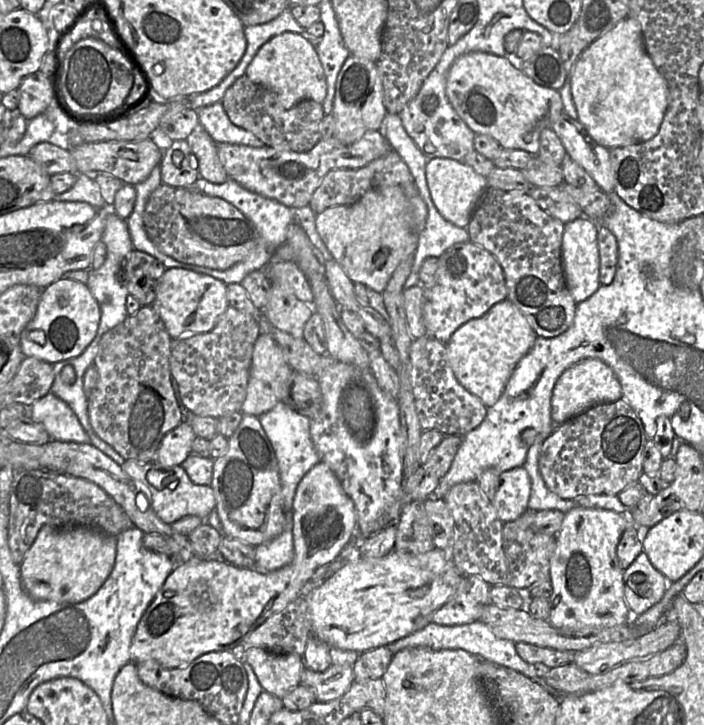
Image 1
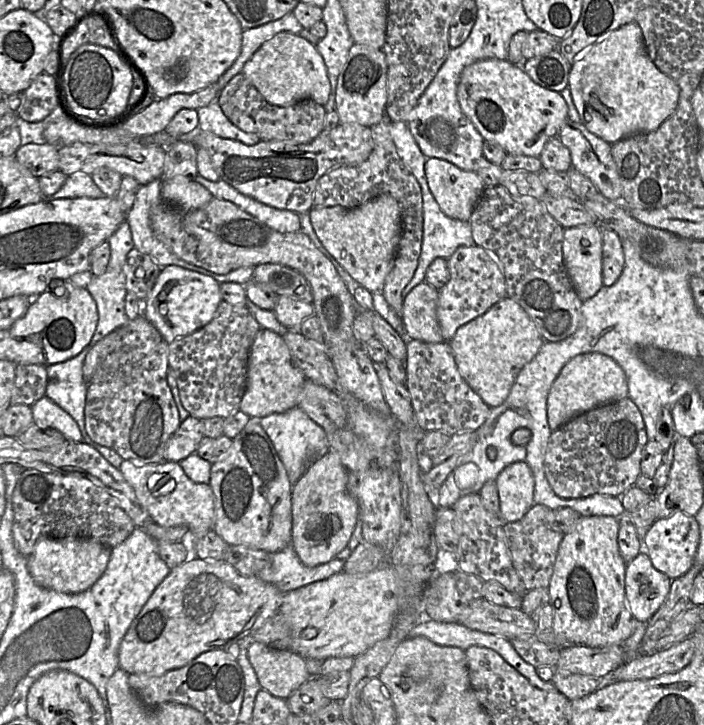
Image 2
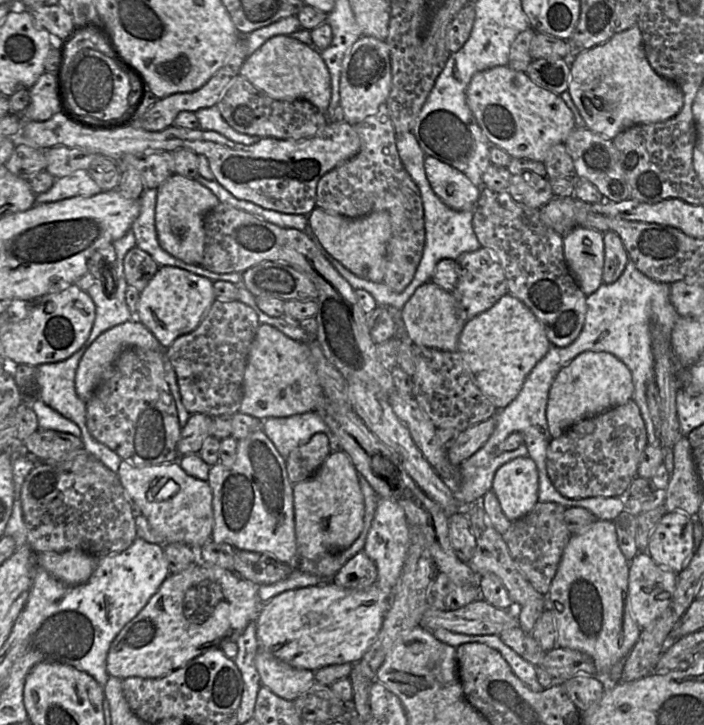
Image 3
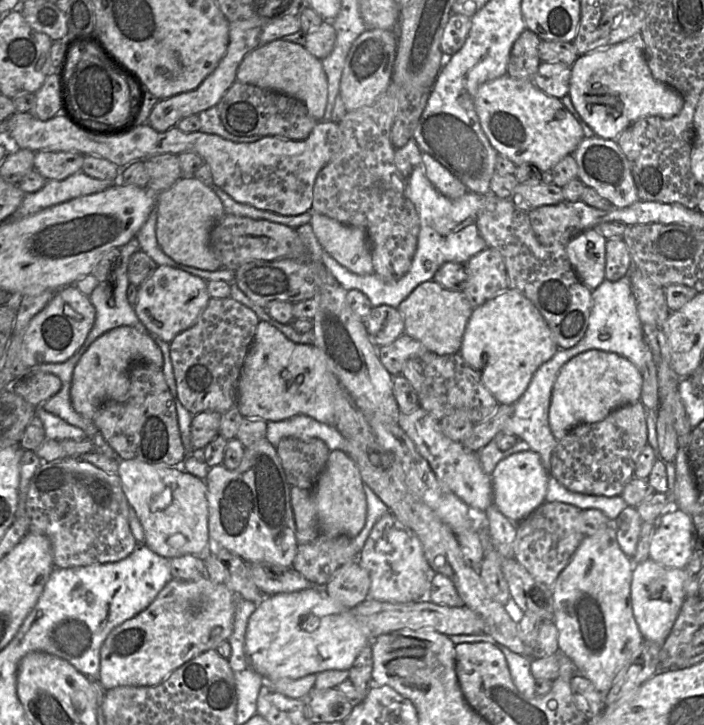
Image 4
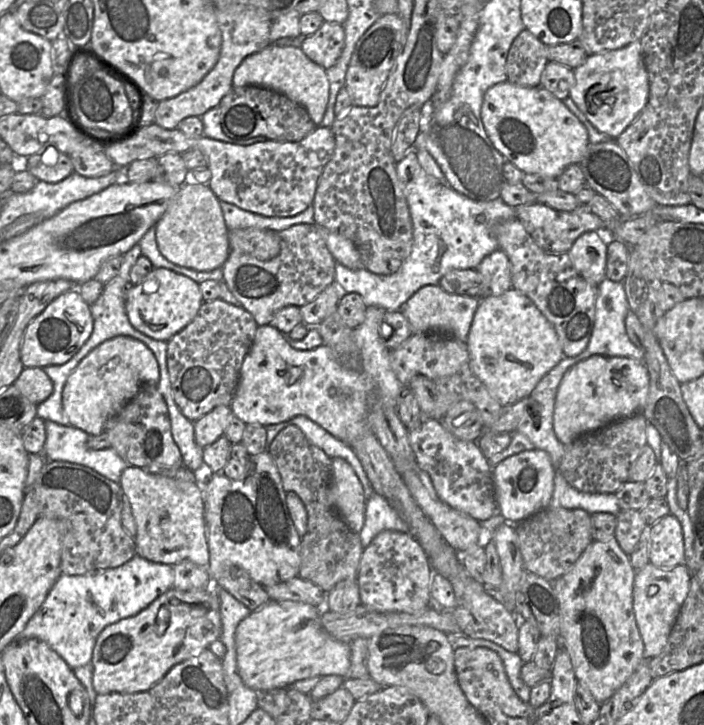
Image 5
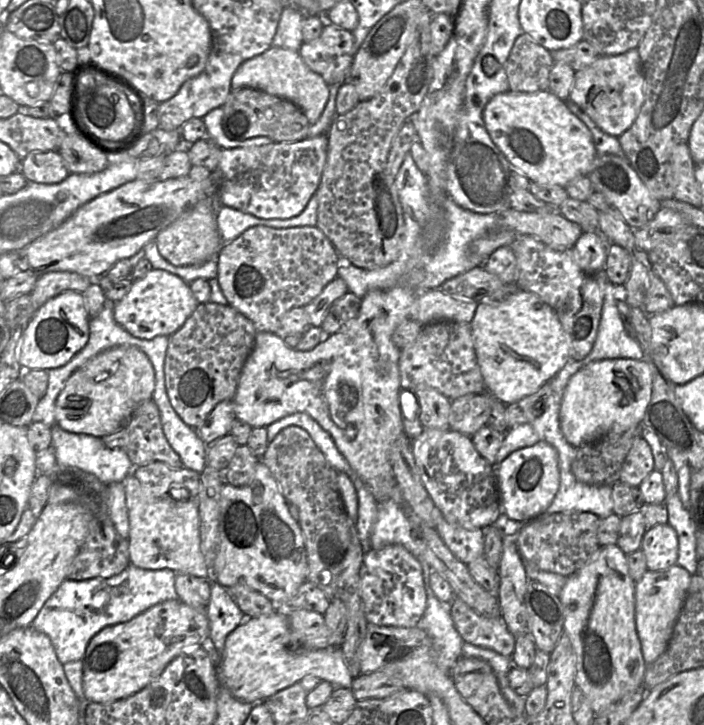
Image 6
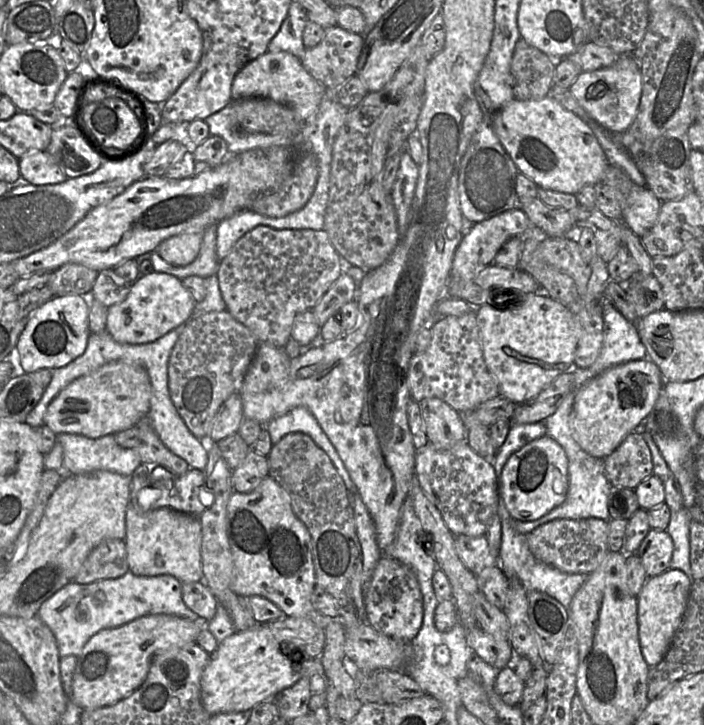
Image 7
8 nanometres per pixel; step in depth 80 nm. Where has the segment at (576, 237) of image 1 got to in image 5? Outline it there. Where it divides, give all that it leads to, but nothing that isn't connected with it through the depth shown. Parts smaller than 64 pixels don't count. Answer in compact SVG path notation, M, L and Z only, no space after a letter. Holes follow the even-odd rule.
M591 230L579 236L568 252L575 269L594 286L606 277L608 243L604 235Z

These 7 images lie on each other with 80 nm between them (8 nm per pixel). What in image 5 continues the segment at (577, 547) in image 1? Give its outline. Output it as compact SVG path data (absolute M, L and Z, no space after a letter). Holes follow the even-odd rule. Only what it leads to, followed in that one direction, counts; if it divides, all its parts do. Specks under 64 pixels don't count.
M614 536L607 541L593 540L574 565L553 581L560 607L561 646L569 653L577 682L584 683L599 704L607 701L645 659L644 644L633 609L634 578L635 570L629 556Z

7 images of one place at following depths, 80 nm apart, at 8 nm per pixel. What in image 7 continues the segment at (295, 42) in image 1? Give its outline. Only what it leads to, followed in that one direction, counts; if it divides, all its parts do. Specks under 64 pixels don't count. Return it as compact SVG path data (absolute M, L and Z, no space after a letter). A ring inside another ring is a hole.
M266 52L246 64L235 76L232 100L261 97L290 106L304 121L312 121L325 96L326 88L315 80L302 65L302 61L289 52Z

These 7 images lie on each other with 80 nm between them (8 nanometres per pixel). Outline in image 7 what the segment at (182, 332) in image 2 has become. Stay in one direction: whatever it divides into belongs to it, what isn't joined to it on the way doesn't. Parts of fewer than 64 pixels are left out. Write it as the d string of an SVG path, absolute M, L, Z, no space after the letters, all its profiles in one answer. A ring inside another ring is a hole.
M152 272L140 276L133 282L127 297L107 309L106 331L120 343L150 343L180 325L184 325L193 315L196 302L177 277Z

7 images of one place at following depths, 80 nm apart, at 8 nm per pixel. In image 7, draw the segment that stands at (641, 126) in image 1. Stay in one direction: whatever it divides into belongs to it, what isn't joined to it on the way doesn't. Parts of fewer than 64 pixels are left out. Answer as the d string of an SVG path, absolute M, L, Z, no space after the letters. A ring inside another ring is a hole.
M620 54L616 63L594 71L582 71L569 88L577 102L611 133L623 133L633 123L642 94L642 74L633 54Z

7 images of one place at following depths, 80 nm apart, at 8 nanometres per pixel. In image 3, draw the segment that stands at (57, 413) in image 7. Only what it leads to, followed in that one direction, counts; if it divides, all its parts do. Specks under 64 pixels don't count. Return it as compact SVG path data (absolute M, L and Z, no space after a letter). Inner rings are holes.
M138 319L114 326L100 334L89 345L79 361L75 375L75 390L78 397L87 402L102 380L109 376L109 368L114 363L120 352L127 347L141 347L163 353L163 347L156 337Z

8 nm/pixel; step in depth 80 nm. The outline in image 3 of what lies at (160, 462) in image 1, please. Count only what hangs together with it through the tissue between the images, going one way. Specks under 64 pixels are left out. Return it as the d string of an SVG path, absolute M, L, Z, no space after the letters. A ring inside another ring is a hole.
M191 414L185 426L181 428L177 442L180 456L198 454L204 440L210 436L209 429L212 417L205 414Z

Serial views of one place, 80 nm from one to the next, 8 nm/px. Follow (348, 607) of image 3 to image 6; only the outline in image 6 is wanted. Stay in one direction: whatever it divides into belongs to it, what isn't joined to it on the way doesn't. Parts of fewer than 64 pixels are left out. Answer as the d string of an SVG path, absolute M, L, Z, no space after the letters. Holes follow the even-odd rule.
M277 608L275 612L269 615L262 615L255 618L246 618L242 624L240 624L232 633L228 635L223 654L222 656L219 655L219 663L216 665L216 668L217 668L217 675L218 675L220 687L226 688L235 698L248 703L263 703L265 699L269 698L270 696L274 695L275 693L283 689L286 689L288 687L293 686L296 683L299 683L306 676L318 677L321 680L325 680L332 683L335 687L351 688L355 676L348 667L344 655L340 650L340 647L331 647L325 649L300 648L297 649L296 651L291 651L288 648L288 645L290 643L290 637L291 637L291 632L288 621L288 611L286 611L285 609Z

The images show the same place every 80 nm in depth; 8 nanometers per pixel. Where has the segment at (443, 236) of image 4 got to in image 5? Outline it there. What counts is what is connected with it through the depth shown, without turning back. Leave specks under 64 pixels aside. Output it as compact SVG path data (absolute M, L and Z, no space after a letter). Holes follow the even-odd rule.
M414 146L406 153L410 153L412 161L414 159L416 170L411 173L411 179L408 179L408 184L405 184L405 189L403 189L413 224L412 249L408 258L397 272L390 275L378 275L366 268L349 269L337 262L335 265L335 284L342 292L358 293L367 307L377 306L386 311L401 311L405 302L420 288L438 284L447 272L453 269L476 268L487 255L499 249L493 232L494 225L516 218L515 208L505 203L500 197L492 201L474 201L452 189L448 184L428 175L418 162L416 150L417 146Z

